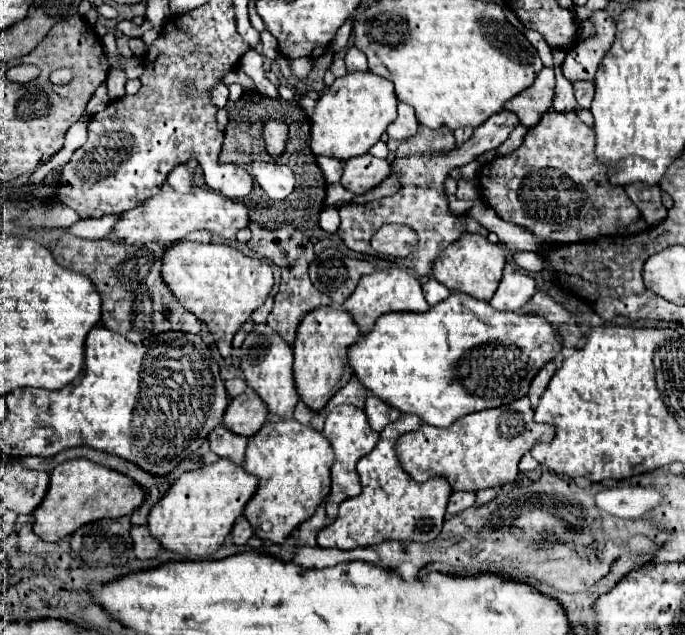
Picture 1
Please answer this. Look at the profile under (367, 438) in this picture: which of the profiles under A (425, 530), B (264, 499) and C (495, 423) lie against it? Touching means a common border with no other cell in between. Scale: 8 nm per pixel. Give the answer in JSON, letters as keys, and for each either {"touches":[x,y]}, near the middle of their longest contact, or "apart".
{"A":{"touches":[359,480]},"B":{"touches":[331,465]},"C":"apart"}

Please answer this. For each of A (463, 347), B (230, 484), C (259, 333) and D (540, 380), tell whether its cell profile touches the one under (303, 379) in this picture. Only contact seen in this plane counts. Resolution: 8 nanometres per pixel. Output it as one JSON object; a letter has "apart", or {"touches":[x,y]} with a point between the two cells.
{"A":{"touches":[348,348]},"B":"apart","C":{"touches":[293,375]},"D":"apart"}

